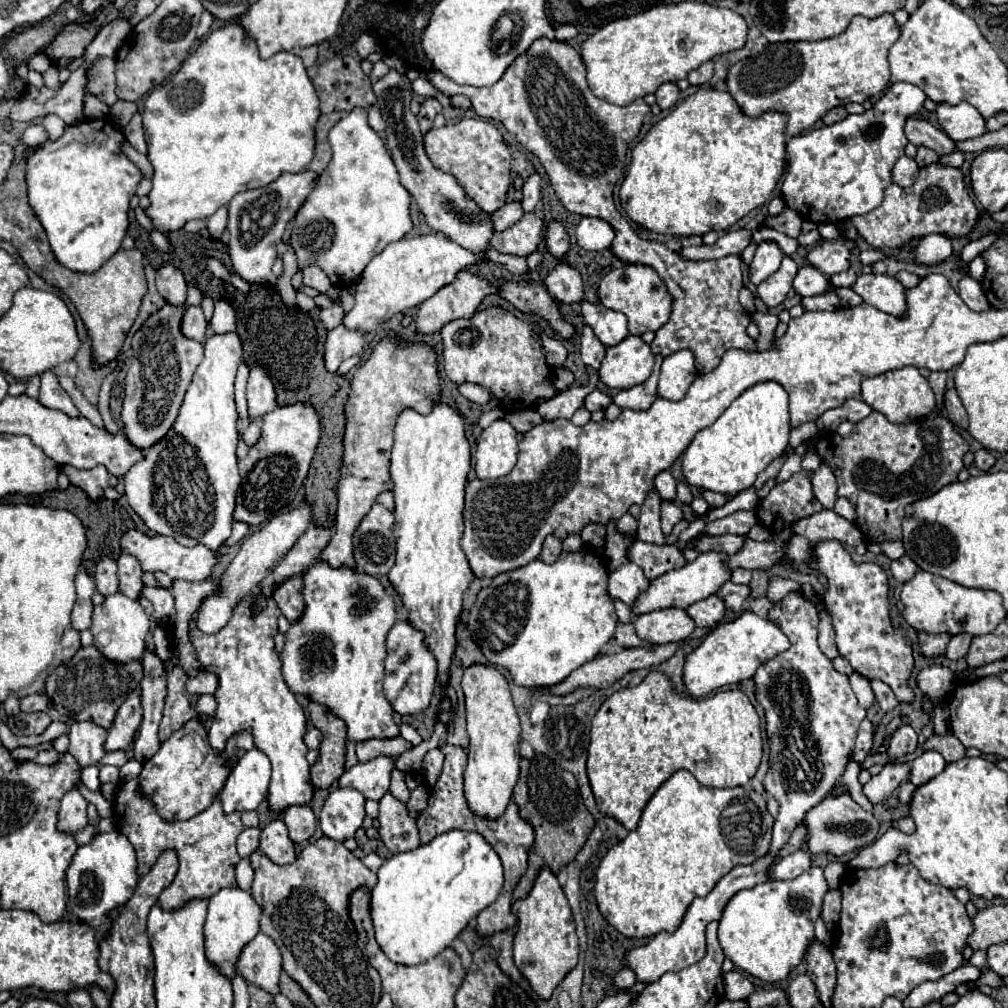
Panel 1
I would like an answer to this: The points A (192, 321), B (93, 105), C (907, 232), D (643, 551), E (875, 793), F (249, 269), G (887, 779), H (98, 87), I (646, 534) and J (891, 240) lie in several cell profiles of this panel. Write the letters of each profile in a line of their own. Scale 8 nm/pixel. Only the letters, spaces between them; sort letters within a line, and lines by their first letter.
A
B
C J
D
E G
F
H
I

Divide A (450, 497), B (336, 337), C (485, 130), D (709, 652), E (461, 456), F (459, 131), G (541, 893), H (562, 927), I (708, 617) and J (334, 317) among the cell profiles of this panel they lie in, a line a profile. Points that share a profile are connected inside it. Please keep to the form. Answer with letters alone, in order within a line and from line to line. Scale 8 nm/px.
A E
B
C F
D
G H
I
J

